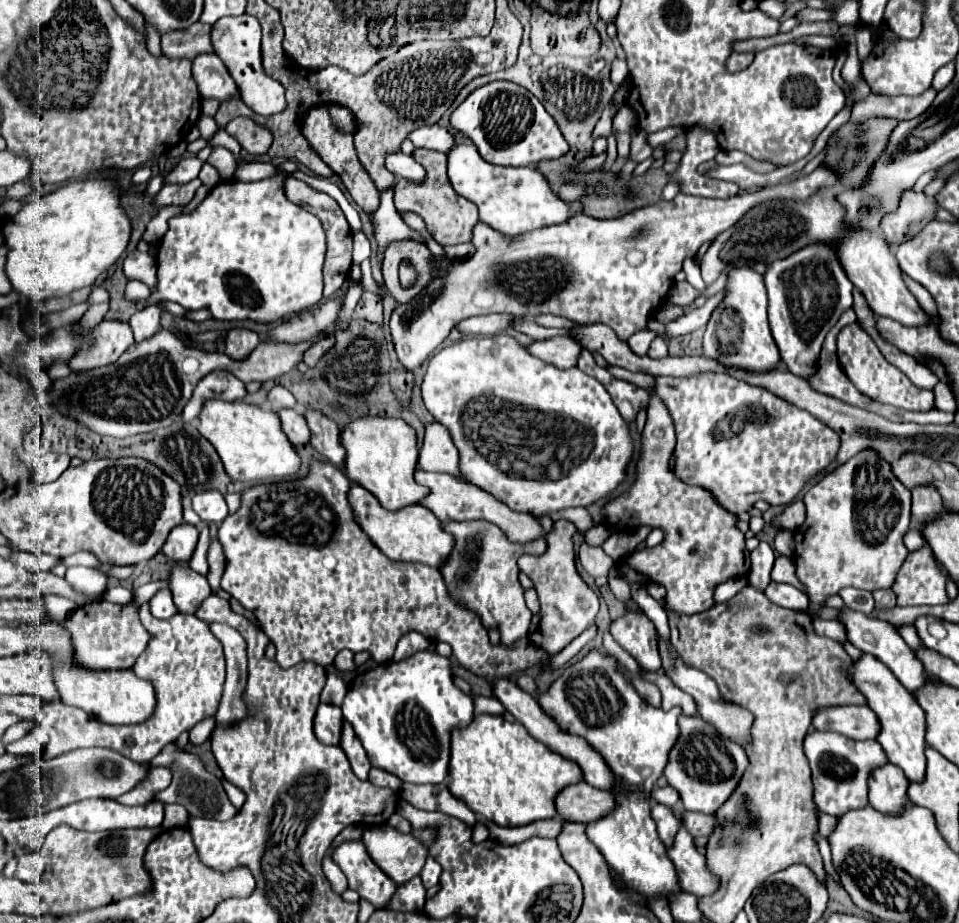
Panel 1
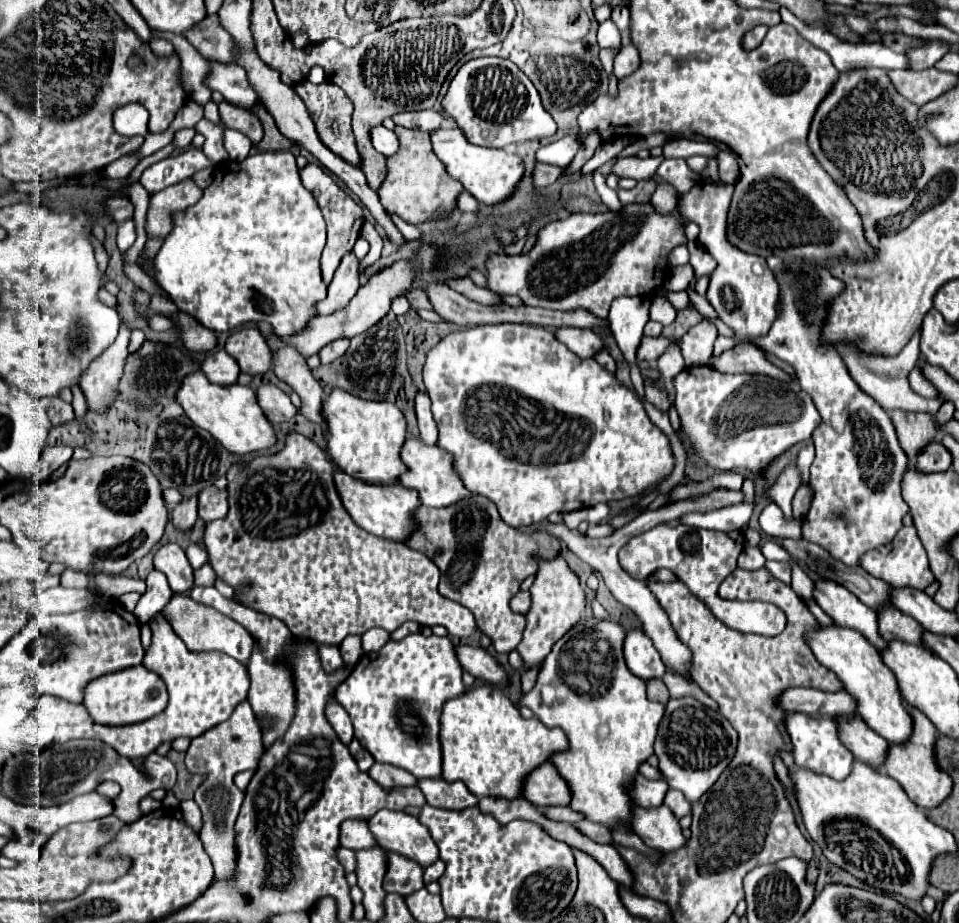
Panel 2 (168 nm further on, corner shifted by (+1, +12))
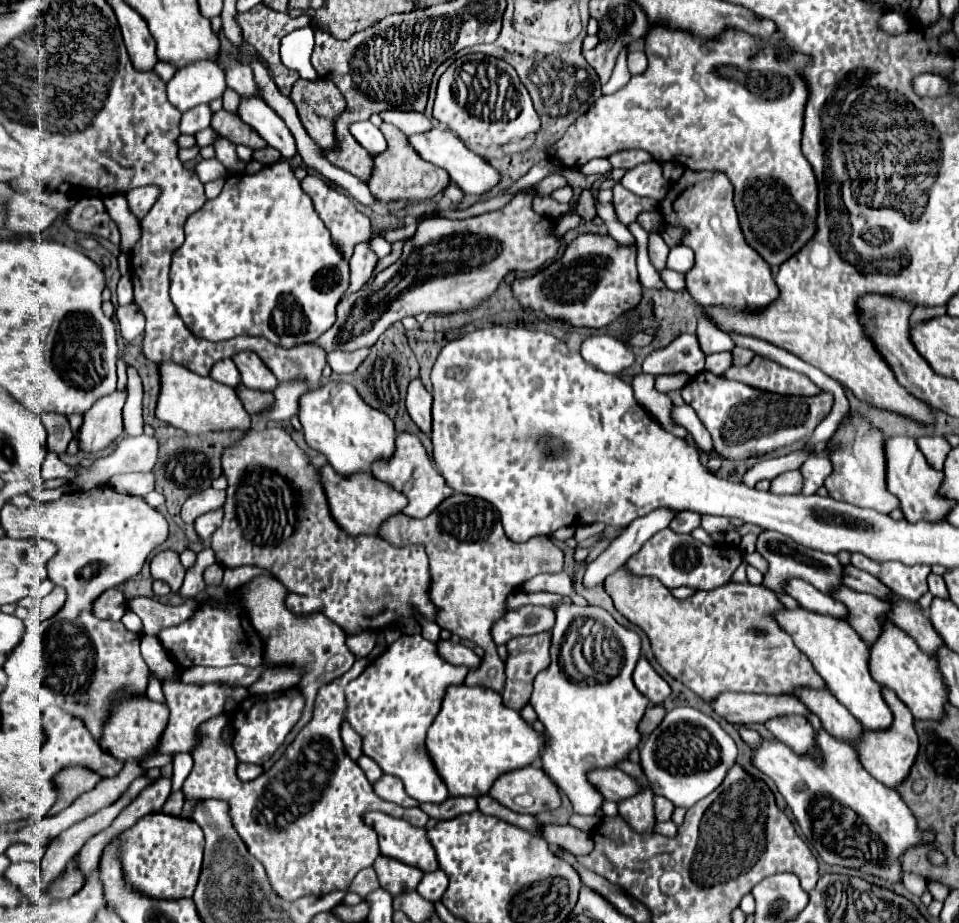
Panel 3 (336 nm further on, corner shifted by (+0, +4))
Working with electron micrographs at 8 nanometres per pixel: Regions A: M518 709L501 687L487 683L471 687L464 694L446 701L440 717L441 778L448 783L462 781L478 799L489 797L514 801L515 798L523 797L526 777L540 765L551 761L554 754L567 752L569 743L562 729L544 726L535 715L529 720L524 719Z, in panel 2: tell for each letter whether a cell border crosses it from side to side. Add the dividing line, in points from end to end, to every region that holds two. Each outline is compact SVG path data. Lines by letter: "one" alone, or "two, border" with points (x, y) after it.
A: one

